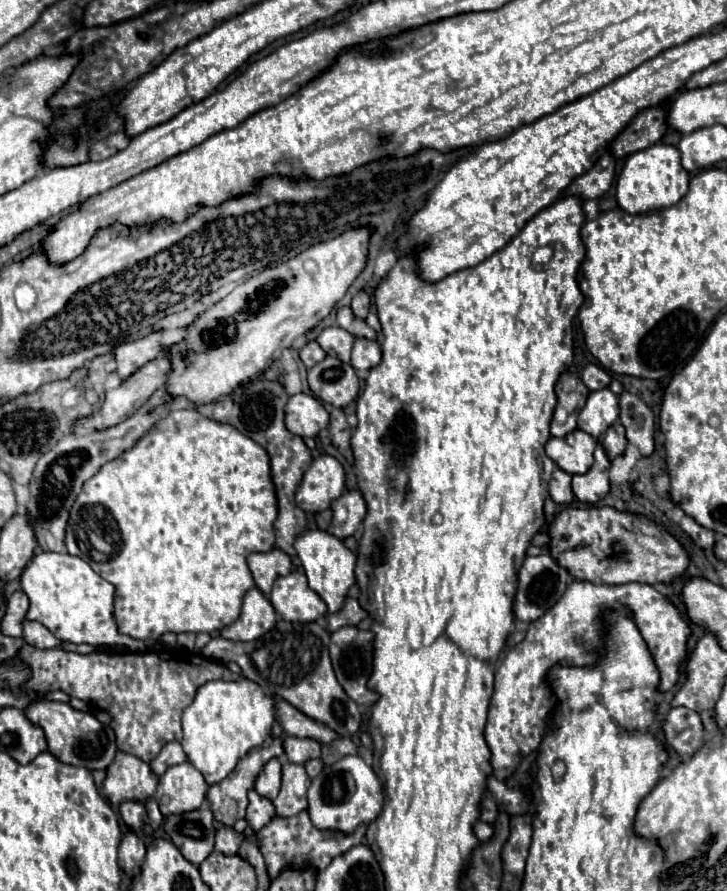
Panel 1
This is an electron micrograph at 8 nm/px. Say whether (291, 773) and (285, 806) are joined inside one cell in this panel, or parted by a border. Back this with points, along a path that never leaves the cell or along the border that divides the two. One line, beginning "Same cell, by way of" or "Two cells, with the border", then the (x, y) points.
Same cell, by way of (287, 785)

